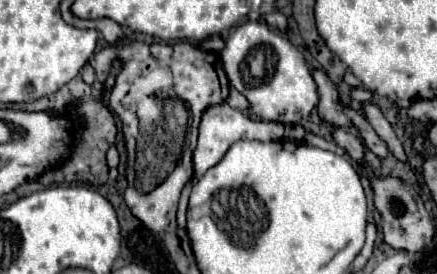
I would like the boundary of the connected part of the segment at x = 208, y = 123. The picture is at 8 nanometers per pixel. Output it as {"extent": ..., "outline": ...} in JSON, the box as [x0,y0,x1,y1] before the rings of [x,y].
{"extent":[193,104,283,176],"outline":[[[219,104],[219,106],[211,106],[199,124],[199,142],[197,148],[193,152],[193,168],[195,168],[195,176],[203,176],[211,166],[215,166],[225,152],[229,150],[229,146],[237,140],[261,140],[261,142],[273,142],[273,140],[281,140],[283,138],[283,124],[277,122],[255,122],[249,116],[241,114],[239,110],[233,110],[229,104]]]}

